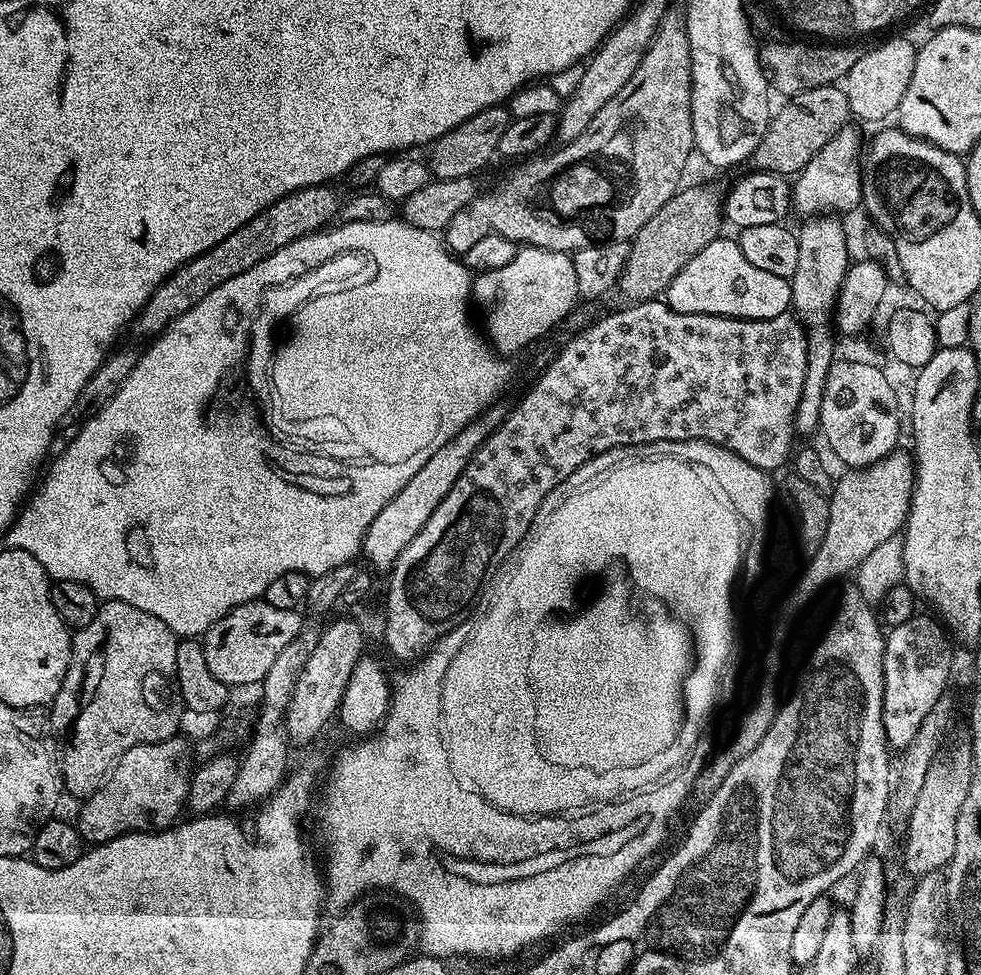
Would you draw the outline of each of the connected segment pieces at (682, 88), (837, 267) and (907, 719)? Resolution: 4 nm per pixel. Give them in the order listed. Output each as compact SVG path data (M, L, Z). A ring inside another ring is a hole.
M670 10L662 18L662 22L656 31L656 37L652 40L652 45L646 50L638 70L634 70L634 78L630 78L630 82L626 82L626 86L622 86L622 90L618 90L618 94L614 94L614 98L610 98L610 102L606 102L606 106L602 106L602 110L598 110L598 114L594 114L594 122L590 122L586 131L578 134L578 138L574 138L568 144L557 147L557 152L549 151L547 154L540 154L535 158L528 158L517 163L515 165L517 168L508 176L508 185L505 188L496 188L493 192L486 193L485 196L484 193L478 194L467 206L458 210L458 214L454 214L454 218L448 223L446 229L447 247L453 253L461 254L460 252L470 251L475 244L482 243L487 236L501 236L504 240L513 240L516 246L571 254L583 248L594 248L598 244L631 241L632 237L638 234L638 230L642 230L642 226L646 226L646 222L650 222L650 218L654 218L654 214L658 214L658 210L662 210L662 206L666 206L666 202L670 202L672 195L681 187L682 181L680 179L684 176L684 167L688 164L688 155L693 155L694 152L692 115L690 114L691 93L690 42L684 29L684 17L679 11Z
M812 218L797 231L798 270L790 278L793 311L798 315L807 334L807 370L803 379L802 398L798 398L798 410L794 418L796 436L808 436L820 427L822 398L826 394L826 378L836 360L836 339L831 314L835 311L836 298L848 271L848 240L836 218Z
M915 614L901 625L888 628L886 632L882 722L888 747L892 750L905 750L910 746L926 714L945 699L944 691L952 676L953 641L944 624L939 619L931 618Z

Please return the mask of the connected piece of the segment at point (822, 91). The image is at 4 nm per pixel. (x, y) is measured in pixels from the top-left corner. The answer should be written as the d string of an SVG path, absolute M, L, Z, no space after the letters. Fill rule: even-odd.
M836 84L818 86L805 92L798 92L789 99L788 105L780 113L773 115L768 122L768 129L758 142L750 161L757 172L773 172L775 176L795 177L849 123L847 95L843 87Z

